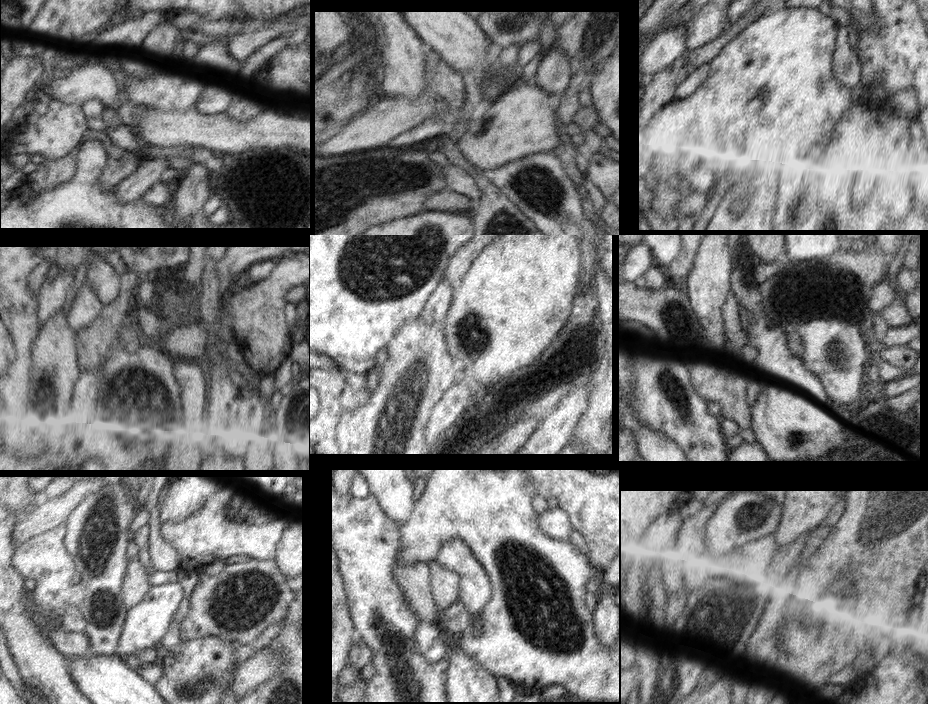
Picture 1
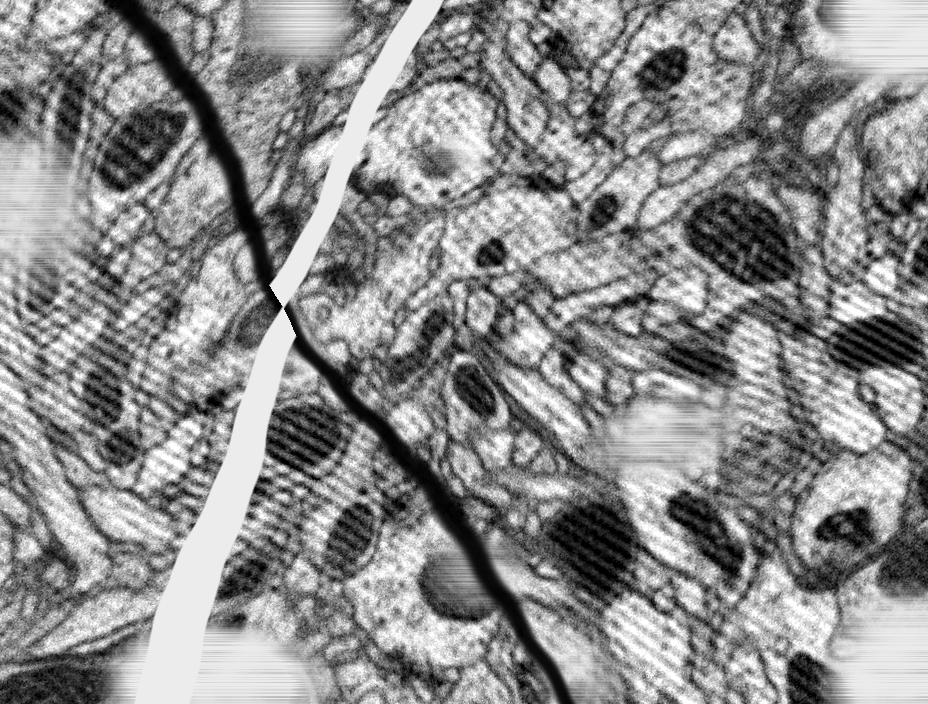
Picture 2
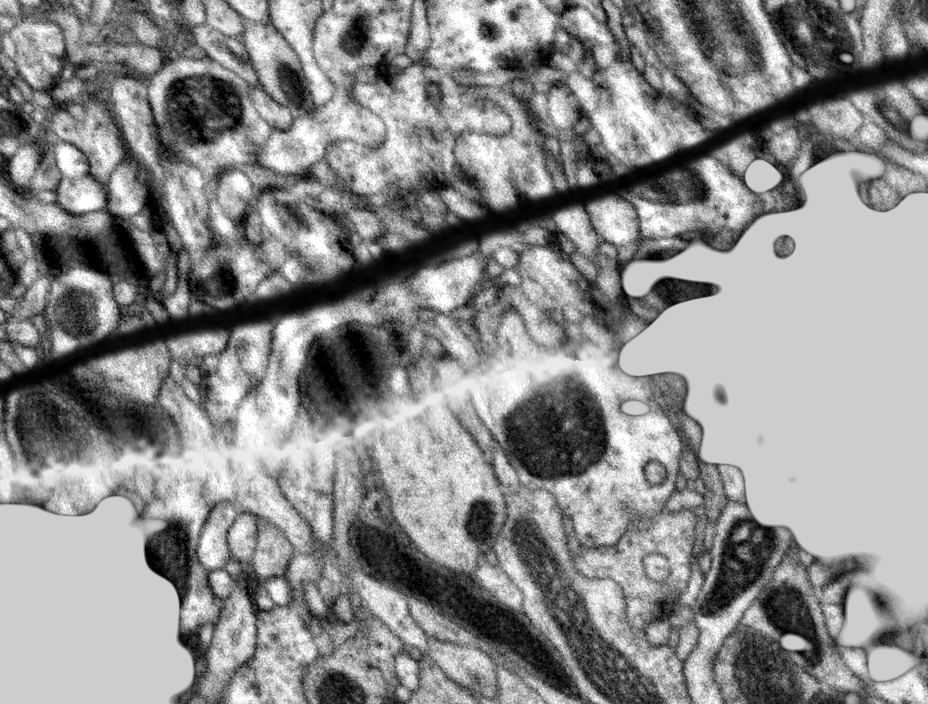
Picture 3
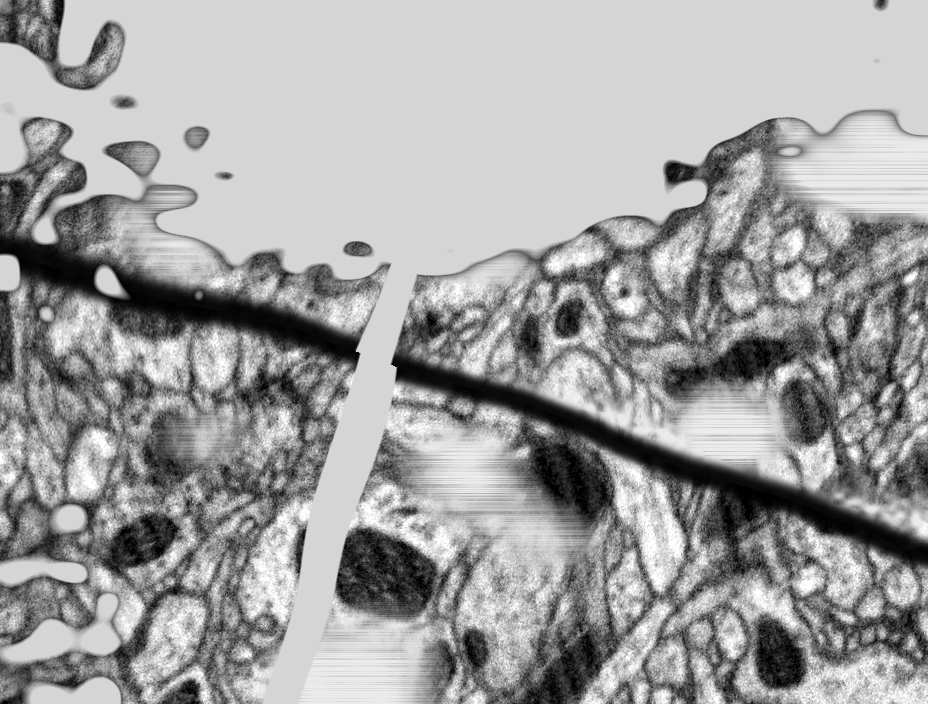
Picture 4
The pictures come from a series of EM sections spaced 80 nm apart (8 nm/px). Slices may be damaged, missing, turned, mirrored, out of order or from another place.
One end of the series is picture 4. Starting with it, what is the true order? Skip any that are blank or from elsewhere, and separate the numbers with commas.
4, 3, 1, 2

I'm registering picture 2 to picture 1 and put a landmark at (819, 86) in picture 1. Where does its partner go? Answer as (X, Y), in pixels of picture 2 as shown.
(471, 155)

